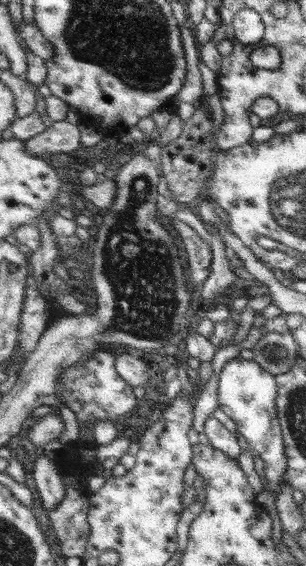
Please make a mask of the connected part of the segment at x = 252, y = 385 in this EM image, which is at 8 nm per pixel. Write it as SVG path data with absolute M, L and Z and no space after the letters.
M240 356L228 361L219 375L218 406L236 424L238 436L253 453L265 463L265 478L271 491L277 492L286 480L287 457L285 445L276 415L275 403L277 383L274 374L261 368L253 360L245 360Z

